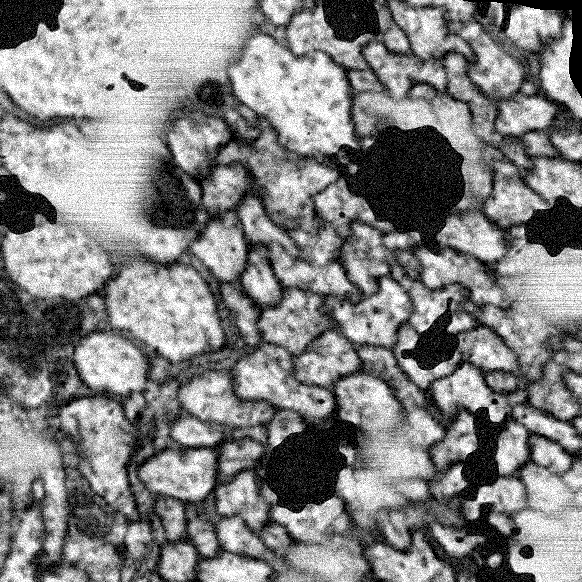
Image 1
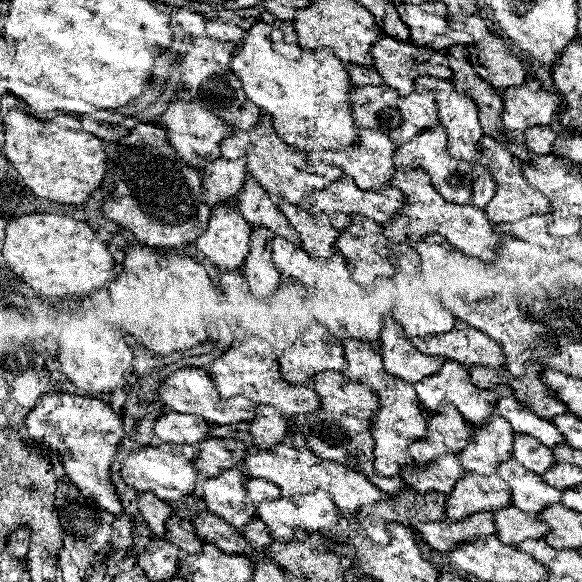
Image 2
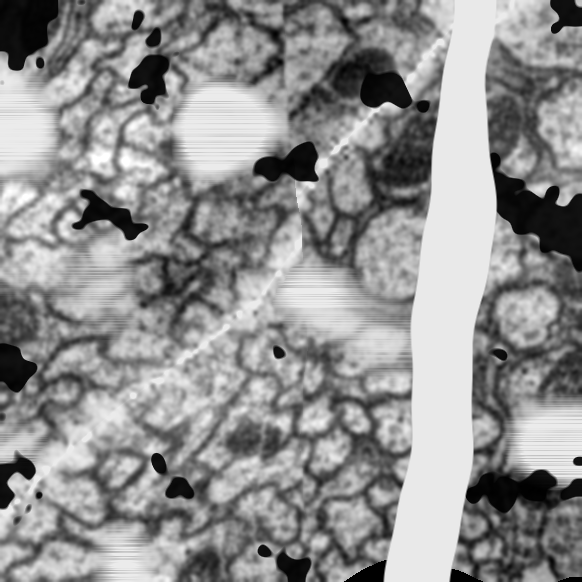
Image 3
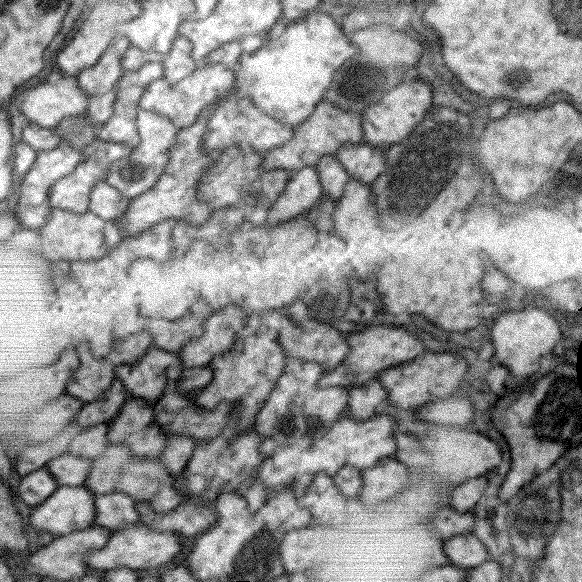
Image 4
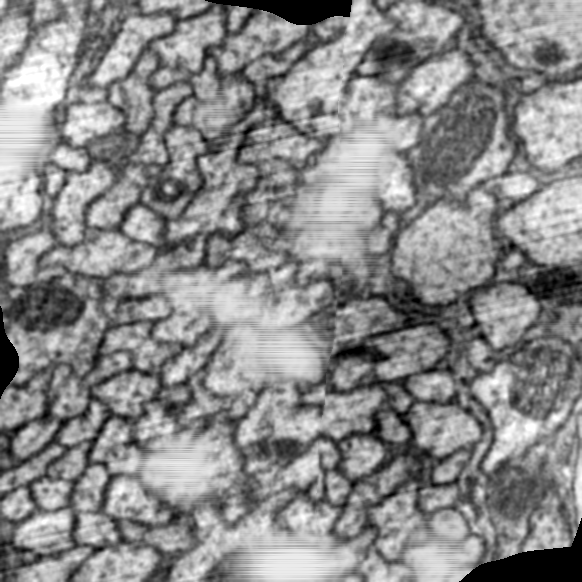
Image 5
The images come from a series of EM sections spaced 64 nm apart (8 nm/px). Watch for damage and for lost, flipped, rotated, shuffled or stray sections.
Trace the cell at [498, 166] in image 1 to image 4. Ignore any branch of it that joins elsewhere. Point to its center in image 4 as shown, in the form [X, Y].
[73, 194]

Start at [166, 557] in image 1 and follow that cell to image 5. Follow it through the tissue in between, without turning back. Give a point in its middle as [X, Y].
[449, 525]

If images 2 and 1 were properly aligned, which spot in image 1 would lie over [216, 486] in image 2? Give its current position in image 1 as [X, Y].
[225, 484]

